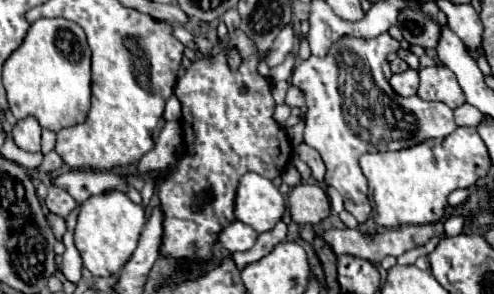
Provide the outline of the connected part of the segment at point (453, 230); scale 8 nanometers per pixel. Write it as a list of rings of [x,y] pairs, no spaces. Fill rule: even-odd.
[[[451,216],[444,222],[444,230],[446,237],[453,237],[459,235],[462,232],[464,226],[464,217]]]

